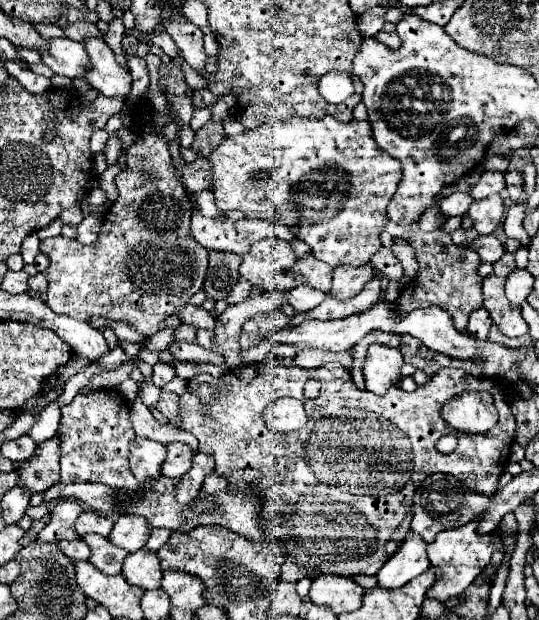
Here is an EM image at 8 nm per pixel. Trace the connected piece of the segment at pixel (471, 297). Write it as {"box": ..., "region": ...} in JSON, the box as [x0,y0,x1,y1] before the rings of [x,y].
{"box":[394,223,482,323],"region":[[[412,223],[408,225],[408,231],[410,231],[408,243],[412,243],[412,247],[416,249],[416,259],[420,269],[412,285],[408,289],[406,285],[400,289],[400,295],[394,301],[396,313],[402,317],[406,315],[406,311],[436,305],[448,311],[448,315],[454,321],[460,321],[460,323],[468,321],[468,315],[482,307],[482,279],[478,275],[478,267],[482,259],[476,255],[476,251],[454,245],[450,235],[444,229],[426,233],[418,229],[418,223]]]}

